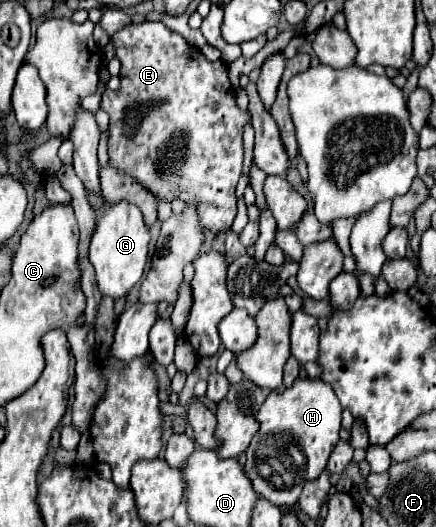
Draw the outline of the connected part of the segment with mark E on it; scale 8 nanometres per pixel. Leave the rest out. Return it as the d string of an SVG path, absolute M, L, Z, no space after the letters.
M142 22L142 24L128 24L124 26L118 36L112 38L114 46L116 46L116 56L120 58L122 62L122 70L120 70L120 90L118 92L112 92L112 90L106 90L104 96L102 96L102 110L108 112L110 116L110 140L108 140L108 154L110 154L110 162L112 166L116 166L118 170L134 176L138 182L142 182L144 186L148 186L148 190L156 196L156 198L166 198L166 200L174 200L174 198L182 198L184 202L192 202L198 206L198 212L200 212L200 224L218 234L222 230L230 230L232 222L234 222L234 216L236 216L236 184L238 184L238 178L242 174L242 162L244 162L244 144L242 144L242 130L244 130L244 124L250 122L250 116L248 112L242 112L238 110L236 106L236 94L228 82L228 66L222 62L222 60L216 60L216 62L210 62L206 60L206 56L190 46L184 36L180 36L178 32L170 30L164 22Z

